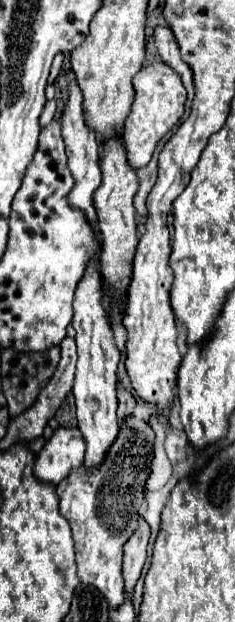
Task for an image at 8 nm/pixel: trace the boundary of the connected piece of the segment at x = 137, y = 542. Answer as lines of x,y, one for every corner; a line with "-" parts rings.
138,518
138,528
136,532
128,538
124,544
124,582
126,582
126,592
130,592
144,568
146,562
146,546
150,538
150,526
144,518

